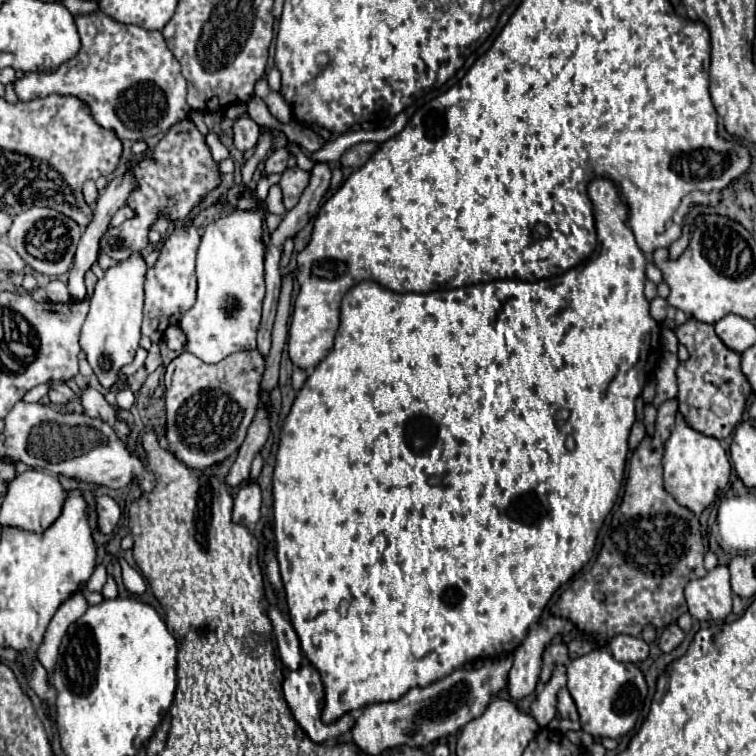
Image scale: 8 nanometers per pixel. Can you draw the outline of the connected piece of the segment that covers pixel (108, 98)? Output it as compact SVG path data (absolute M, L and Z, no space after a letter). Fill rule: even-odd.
M100 10L94 14L88 14L88 16L76 16L76 26L78 26L78 34L82 38L78 56L64 62L56 72L50 72L50 74L30 72L22 80L16 80L14 90L20 100L46 98L50 94L78 96L80 100L84 100L90 106L94 120L100 126L112 128L122 140L132 140L132 142L148 140L148 138L152 138L160 132L166 132L170 126L188 118L190 106L186 102L186 80L182 78L180 64L174 58L174 54L170 54L160 32L152 32L152 30L146 30L146 28L134 26L134 24L114 22L110 16L102 14Z

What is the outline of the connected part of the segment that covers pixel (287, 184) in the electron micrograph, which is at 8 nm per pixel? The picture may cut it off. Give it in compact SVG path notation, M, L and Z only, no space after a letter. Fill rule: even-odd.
M290 168L282 174L280 188L282 188L282 194L284 194L286 210L290 210L298 204L304 188L308 186L308 180L310 180L310 172L302 172L300 168Z

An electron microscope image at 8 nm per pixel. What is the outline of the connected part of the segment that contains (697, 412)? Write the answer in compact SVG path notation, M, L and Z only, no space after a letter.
M694 318L678 326L676 336L690 352L690 358L682 362L682 368L676 370L680 414L684 416L686 424L696 432L724 440L742 420L746 398L752 392L748 378L740 370L740 354L730 350L716 336L714 326L698 322Z

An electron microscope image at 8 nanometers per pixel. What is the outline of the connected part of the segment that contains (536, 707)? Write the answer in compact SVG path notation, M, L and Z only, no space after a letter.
M556 666L552 680L536 696L536 700L532 702L532 708L530 708L530 714L536 718L536 722L540 726L546 726L556 716L556 696L558 696L558 690L564 688L564 684L567 684L566 666Z

